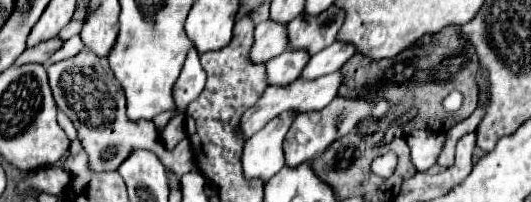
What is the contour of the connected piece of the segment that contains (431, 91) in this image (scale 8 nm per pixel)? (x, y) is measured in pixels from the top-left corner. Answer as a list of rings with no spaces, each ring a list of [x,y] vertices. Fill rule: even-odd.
[[[445,27],[437,35],[423,37],[415,47],[407,49],[405,53],[393,57],[393,59],[365,59],[363,55],[353,55],[343,67],[341,67],[341,87],[339,97],[363,97],[363,99],[385,99],[391,101],[397,109],[417,107],[419,115],[415,121],[423,121],[423,129],[445,133],[455,123],[467,119],[475,107],[477,107],[477,55],[475,49],[461,37],[459,27]],[[389,89],[389,91],[383,91]],[[453,89],[463,93],[463,107],[457,113],[447,113],[443,109],[443,99]]]

